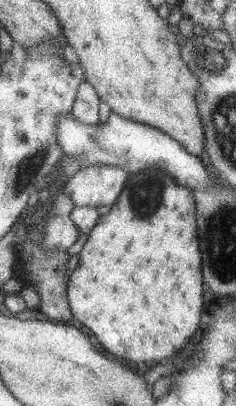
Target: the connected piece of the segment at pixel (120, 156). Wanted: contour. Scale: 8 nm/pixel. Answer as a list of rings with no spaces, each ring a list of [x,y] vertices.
[[[113,111],[105,123],[91,126],[76,121],[71,114],[67,117],[58,117],[55,135],[57,135],[57,145],[61,147],[61,153],[73,155],[75,159],[79,159],[81,167],[103,163],[120,167],[129,173],[143,171],[147,167],[157,167],[157,169],[163,169],[175,184],[191,191],[195,189],[206,191],[208,187],[213,187],[213,183],[219,182],[207,177],[205,165],[201,163],[201,156],[187,153],[182,145],[165,133],[161,133],[159,129],[129,121]]]

